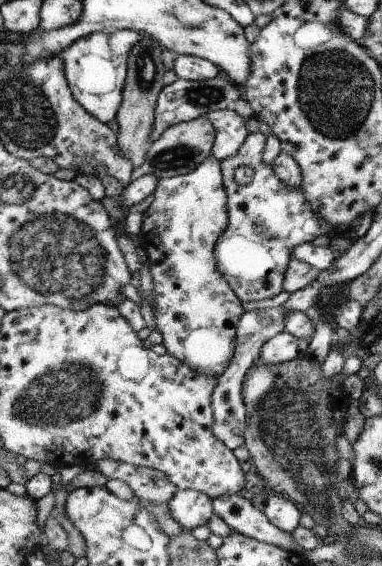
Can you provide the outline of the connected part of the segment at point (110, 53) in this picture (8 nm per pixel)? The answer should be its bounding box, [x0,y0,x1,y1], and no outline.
[59,29,142,124]

